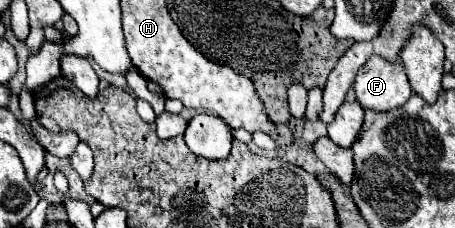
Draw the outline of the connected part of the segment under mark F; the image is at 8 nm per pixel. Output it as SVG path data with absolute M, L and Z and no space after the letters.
M376 55L358 71L354 89L362 109L372 109L376 113L402 107L412 95L404 65L390 63Z

